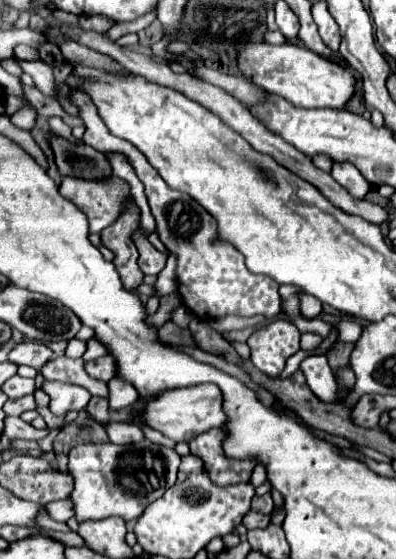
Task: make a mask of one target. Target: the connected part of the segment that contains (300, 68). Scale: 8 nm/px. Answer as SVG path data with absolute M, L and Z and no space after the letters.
M247 44L239 56L241 72L257 86L277 96L283 96L297 108L335 108L341 110L355 94L357 78L349 66L341 66L329 58L323 58L309 48L283 44Z

